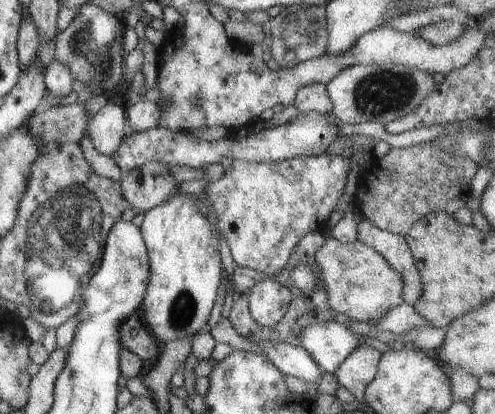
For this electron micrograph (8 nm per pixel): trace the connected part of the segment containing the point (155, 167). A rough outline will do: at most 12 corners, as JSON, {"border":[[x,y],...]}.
{"border":[[144,162],[118,183],[136,213],[169,200],[178,185],[167,165]]}

